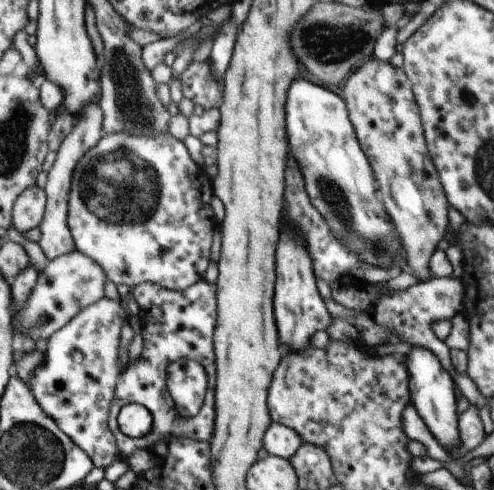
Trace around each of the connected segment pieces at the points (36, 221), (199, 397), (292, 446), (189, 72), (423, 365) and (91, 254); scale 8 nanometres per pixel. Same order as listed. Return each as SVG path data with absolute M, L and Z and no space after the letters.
M38 185L26 188L14 202L12 227L21 233L38 227L44 216L46 201L46 192Z
M190 358L170 362L166 386L174 400L174 408L182 418L198 416L208 390L208 376L200 362Z
M274 421L266 430L263 438L263 447L269 454L284 460L290 460L303 443L295 430L283 424L276 424Z
M208 60L192 61L190 66L181 74L180 82L182 82L184 97L206 110L216 108L214 104L222 96L219 91L220 82L210 72Z
M426 347L412 348L406 356L406 368L408 368L408 374L410 374L410 398L411 402L415 406L416 412L420 415L420 418L424 421L424 424L428 426L428 430L432 433L432 436L436 438L437 442L440 442L440 446L447 451L452 446L458 446L460 444L460 430L458 430L458 401L455 395L455 382L452 377L444 368L442 364L438 362L438 358L432 354L430 349Z
M118 132L118 134L102 135L102 138L80 158L80 162L76 164L72 173L67 224L73 236L75 250L80 250L88 258L92 258L98 266L102 266L102 270L106 272L108 279L116 285L126 284L126 286L132 288L137 284L152 283L158 284L162 288L168 288L168 290L186 290L188 286L192 286L192 284L196 284L204 278L211 262L210 246L212 246L212 235L217 226L211 205L214 195L211 181L212 179L206 174L204 166L194 162L184 143L170 133L134 136L134 134Z

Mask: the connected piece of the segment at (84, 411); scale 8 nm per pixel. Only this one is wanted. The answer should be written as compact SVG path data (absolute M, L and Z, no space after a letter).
M107 297L84 308L48 340L44 362L30 376L28 385L42 410L58 428L90 456L98 468L118 458L116 439L108 426L109 410L120 370L120 332L130 315L120 302Z

